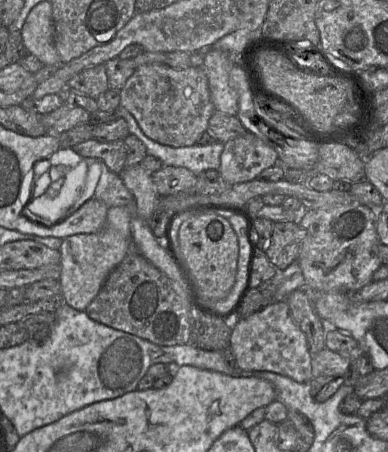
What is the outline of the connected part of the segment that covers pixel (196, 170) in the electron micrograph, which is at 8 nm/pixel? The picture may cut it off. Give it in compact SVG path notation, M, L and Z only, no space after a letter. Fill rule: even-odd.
M119 106L115 112L117 117L126 121L129 133L136 136L145 145L147 155L159 159L163 166L184 167L196 176L209 169L218 170L224 148L223 143L215 141L205 146L195 144L179 148L161 145L142 132L135 118L125 108Z

